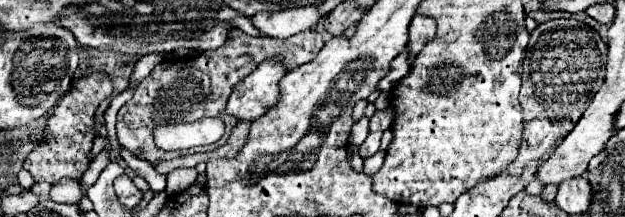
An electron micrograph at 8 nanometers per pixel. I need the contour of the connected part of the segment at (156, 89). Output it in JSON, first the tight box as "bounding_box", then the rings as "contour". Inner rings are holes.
{"bounding_box":[116,29,324,163],"contour":[[[232,29],[228,35],[228,41],[222,47],[212,49],[212,51],[204,51],[198,57],[176,59],[176,61],[172,61],[172,65],[162,63],[144,81],[140,81],[132,99],[118,111],[118,123],[116,123],[118,143],[122,147],[126,147],[132,155],[136,155],[144,161],[150,161],[150,163],[182,157],[186,153],[212,151],[212,149],[216,149],[228,141],[232,127],[238,123],[238,119],[230,119],[230,115],[226,113],[226,101],[232,93],[232,87],[238,81],[242,81],[246,75],[250,75],[266,59],[278,57],[284,61],[286,69],[294,69],[294,67],[300,67],[304,63],[310,63],[322,47],[324,47],[324,41],[322,41],[320,33],[314,29],[296,33],[294,37],[288,37],[286,41],[270,41],[264,37],[250,37],[250,35],[242,33],[240,29]],[[214,115],[226,123],[224,137],[218,143],[192,147],[188,151],[174,151],[174,153],[160,151],[154,145],[152,131],[156,125],[172,123],[172,121],[192,123],[192,121],[198,121],[204,117],[214,117]]]}

